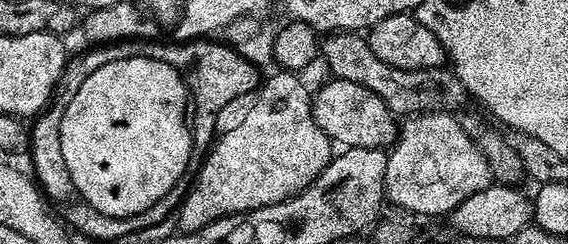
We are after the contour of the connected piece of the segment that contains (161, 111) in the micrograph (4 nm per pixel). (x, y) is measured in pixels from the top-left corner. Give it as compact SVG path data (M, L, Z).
M124 58L123 60L111 60L111 64L103 64L96 72L91 72L79 92L67 104L67 112L63 112L63 120L59 124L59 148L63 148L63 161L67 164L67 172L71 172L71 180L75 188L81 193L81 198L91 208L103 212L112 218L126 218L152 211L156 202L161 202L177 186L177 181L185 174L189 166L189 157L193 154L193 138L189 135L189 126L185 123L185 106L190 105L191 99L188 90L185 89L185 80L180 72L171 64L163 60L151 60L150 58Z

